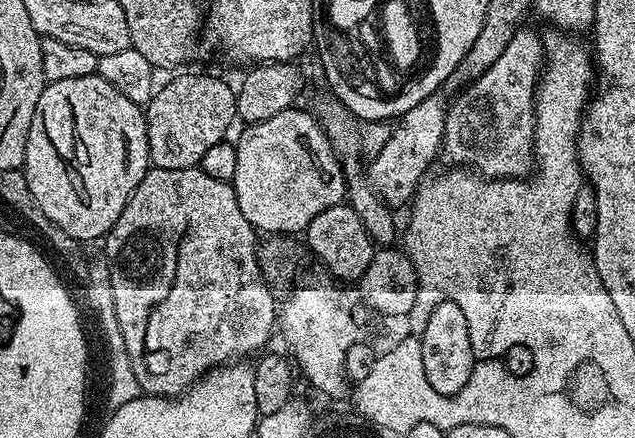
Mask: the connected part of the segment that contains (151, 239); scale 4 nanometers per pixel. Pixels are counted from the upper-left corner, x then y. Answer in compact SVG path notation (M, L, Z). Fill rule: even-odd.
M151 166L150 170L146 172L146 176L140 181L140 185L136 185L124 213L120 213L116 225L105 236L105 243L104 257L108 262L111 275L118 325L120 325L120 331L122 331L122 337L126 343L133 375L138 379L143 394L162 398L177 397L212 368L249 358L248 355L258 350L261 352L271 333L274 333L278 307L276 299L274 303L273 288L263 277L262 267L258 264L256 229L246 220L244 213L240 213L240 201L236 201L233 186L224 181L216 181L216 177L208 177L208 173L204 173L201 166L188 169L160 169Z

